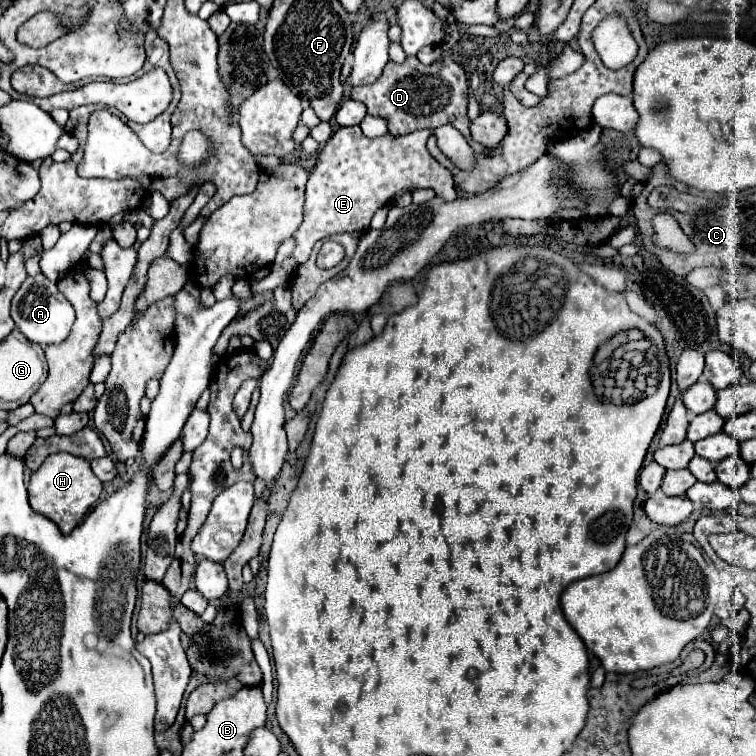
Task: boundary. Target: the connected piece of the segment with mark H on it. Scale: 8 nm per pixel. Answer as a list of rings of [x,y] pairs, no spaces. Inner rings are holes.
[[[55,453],[55,455],[49,455],[43,461],[43,465],[31,475],[27,493],[29,493],[29,505],[37,513],[55,521],[57,527],[61,529],[61,533],[67,535],[81,523],[81,519],[87,515],[87,511],[93,507],[93,503],[97,503],[101,489],[103,489],[103,485],[91,471],[89,461],[75,457],[75,455]]]

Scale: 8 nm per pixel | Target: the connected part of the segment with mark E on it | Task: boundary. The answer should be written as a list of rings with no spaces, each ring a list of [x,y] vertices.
[[[359,125],[341,127],[333,133],[321,149],[317,165],[307,181],[305,219],[293,235],[297,241],[293,251],[297,263],[305,263],[313,251],[313,245],[333,233],[367,229],[375,211],[387,205],[397,191],[429,187],[439,197],[453,201],[457,197],[453,173],[439,165],[439,161],[425,147],[431,133],[431,129],[421,129],[401,137],[385,135],[369,139],[363,135]]]

